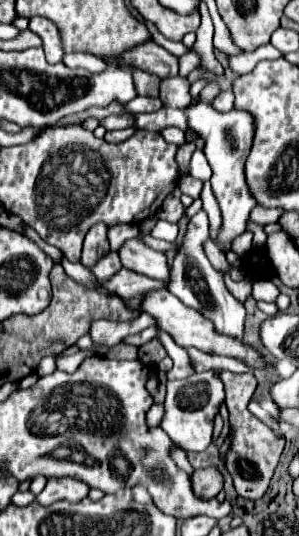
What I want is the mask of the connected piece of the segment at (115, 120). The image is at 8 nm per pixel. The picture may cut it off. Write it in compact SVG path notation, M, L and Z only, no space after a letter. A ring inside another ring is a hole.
M120 113L120 115L110 115L108 119L102 119L102 127L106 127L108 131L112 129L126 129L126 127L136 127L134 123L134 113Z

